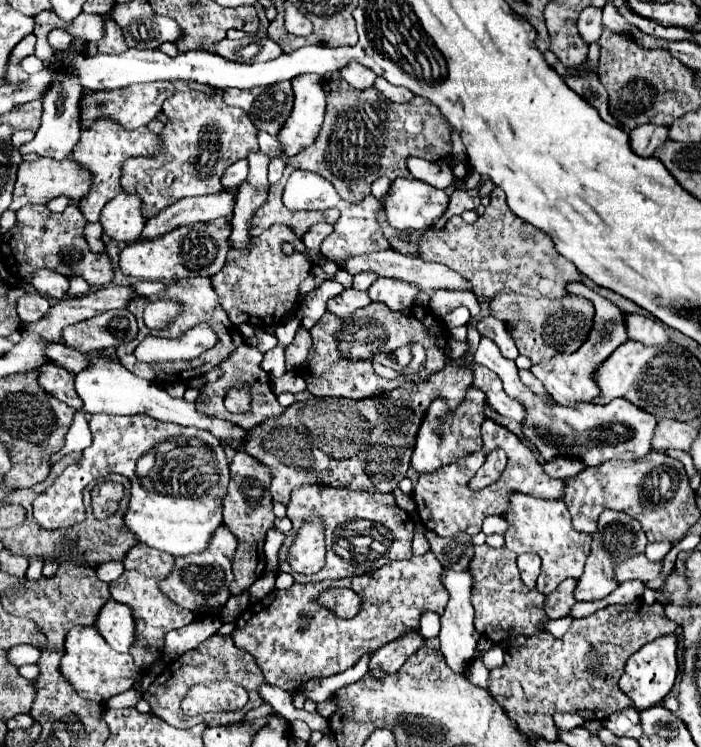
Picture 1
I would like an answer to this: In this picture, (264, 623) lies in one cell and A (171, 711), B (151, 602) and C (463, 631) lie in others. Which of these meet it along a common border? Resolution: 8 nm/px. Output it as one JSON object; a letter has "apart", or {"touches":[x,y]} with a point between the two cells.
{"A":{"touches":[248,654]},"B":"apart","C":{"touches":[448,598]}}

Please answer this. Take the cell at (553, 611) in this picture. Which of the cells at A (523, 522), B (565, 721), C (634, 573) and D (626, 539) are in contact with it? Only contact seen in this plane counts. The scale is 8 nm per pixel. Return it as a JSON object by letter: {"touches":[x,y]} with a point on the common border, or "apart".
{"A":{"touches":[559,583]},"B":"apart","C":"apart","D":{"touches":[574,590]}}

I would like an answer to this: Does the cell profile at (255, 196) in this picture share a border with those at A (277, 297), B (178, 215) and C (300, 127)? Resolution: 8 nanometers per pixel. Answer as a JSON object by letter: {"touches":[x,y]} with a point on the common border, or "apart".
{"A":{"touches":[240,248]},"B":{"touches":[234,204]},"C":{"touches":[267,171]}}

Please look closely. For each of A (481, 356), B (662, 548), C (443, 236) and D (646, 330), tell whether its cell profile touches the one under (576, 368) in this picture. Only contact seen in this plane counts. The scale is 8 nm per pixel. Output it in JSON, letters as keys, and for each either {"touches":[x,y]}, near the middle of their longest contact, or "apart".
{"A":{"touches":[566,404]},"B":"apart","C":{"touches":[570,282]},"D":{"touches":[625,326]}}

